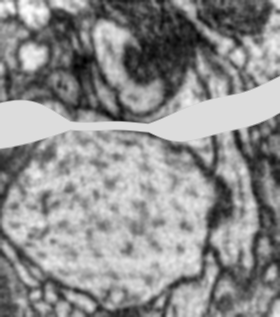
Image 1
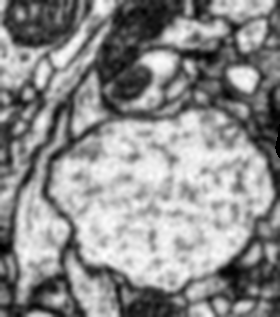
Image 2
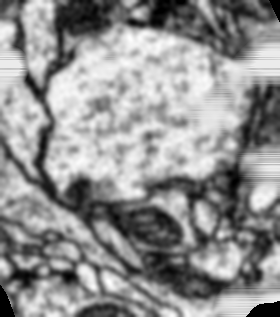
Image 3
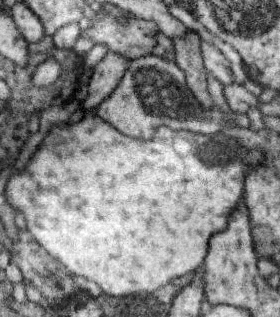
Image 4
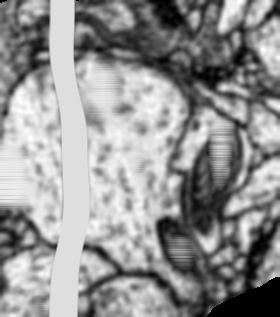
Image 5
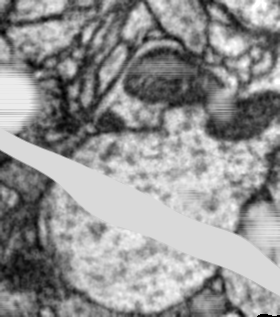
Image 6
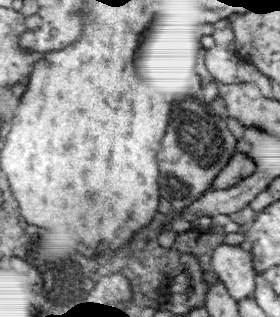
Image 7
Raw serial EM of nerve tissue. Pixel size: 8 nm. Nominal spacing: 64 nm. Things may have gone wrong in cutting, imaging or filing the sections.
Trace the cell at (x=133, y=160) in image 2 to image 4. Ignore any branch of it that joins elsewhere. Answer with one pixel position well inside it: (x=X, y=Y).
(x=132, y=214)

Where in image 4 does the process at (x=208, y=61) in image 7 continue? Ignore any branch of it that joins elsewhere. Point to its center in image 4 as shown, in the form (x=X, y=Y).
(x=215, y=61)

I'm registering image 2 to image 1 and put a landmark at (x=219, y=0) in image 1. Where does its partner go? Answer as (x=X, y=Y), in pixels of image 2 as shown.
(x=58, y=15)

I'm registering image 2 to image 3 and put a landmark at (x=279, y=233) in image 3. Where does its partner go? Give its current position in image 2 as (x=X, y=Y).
(x=239, y=36)

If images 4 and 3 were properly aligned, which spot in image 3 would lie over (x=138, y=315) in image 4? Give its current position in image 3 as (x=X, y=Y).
(x=79, y=14)

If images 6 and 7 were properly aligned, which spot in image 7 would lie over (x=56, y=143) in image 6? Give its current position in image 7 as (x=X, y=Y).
(x=158, y=245)

